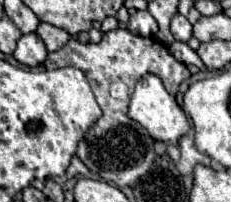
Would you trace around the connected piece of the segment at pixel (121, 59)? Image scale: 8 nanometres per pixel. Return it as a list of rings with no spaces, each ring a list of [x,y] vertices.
[[[121,28],[105,32],[99,44],[93,44],[93,42],[81,44],[81,42],[69,40],[61,50],[51,52],[45,60],[47,70],[57,70],[65,66],[83,70],[103,110],[103,116],[89,128],[89,132],[79,142],[77,156],[91,172],[99,174],[107,182],[115,182],[117,186],[135,184],[151,168],[155,160],[155,152],[153,152],[155,140],[147,134],[147,130],[141,124],[135,124],[127,114],[133,88],[143,74],[165,72],[167,90],[171,94],[177,94],[179,84],[187,80],[191,72],[187,70],[183,62],[175,60],[173,54],[167,50],[167,46],[159,44],[159,40],[143,38]]]

